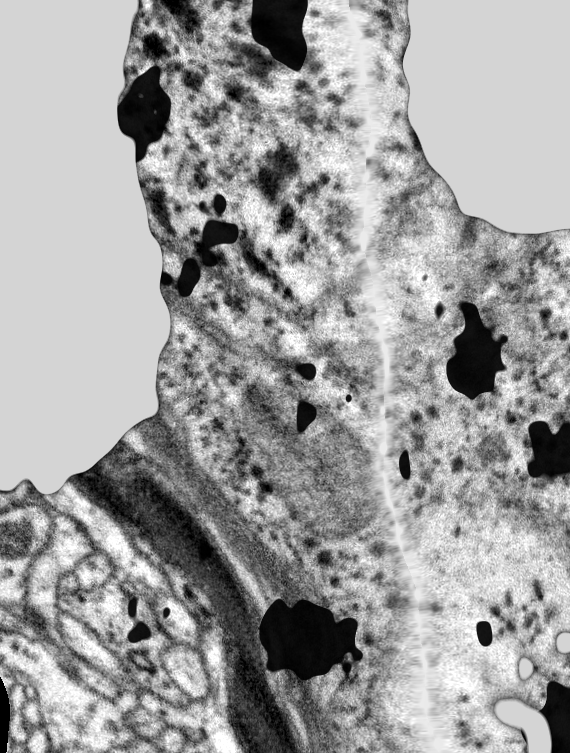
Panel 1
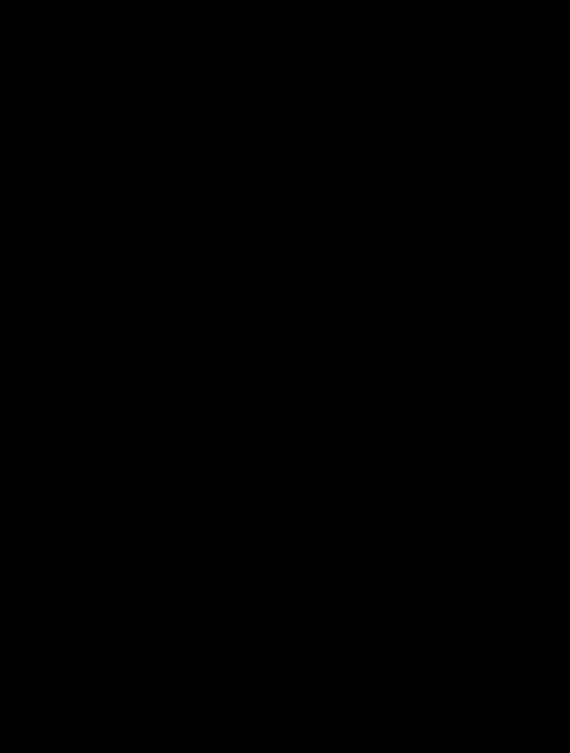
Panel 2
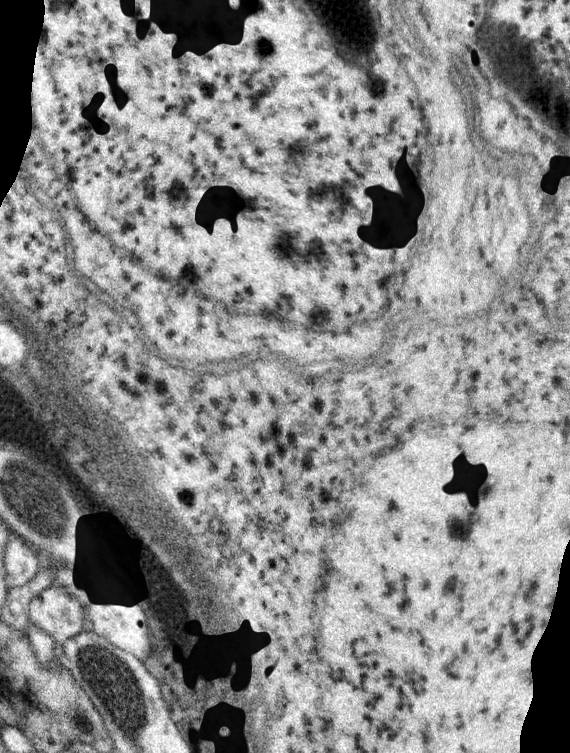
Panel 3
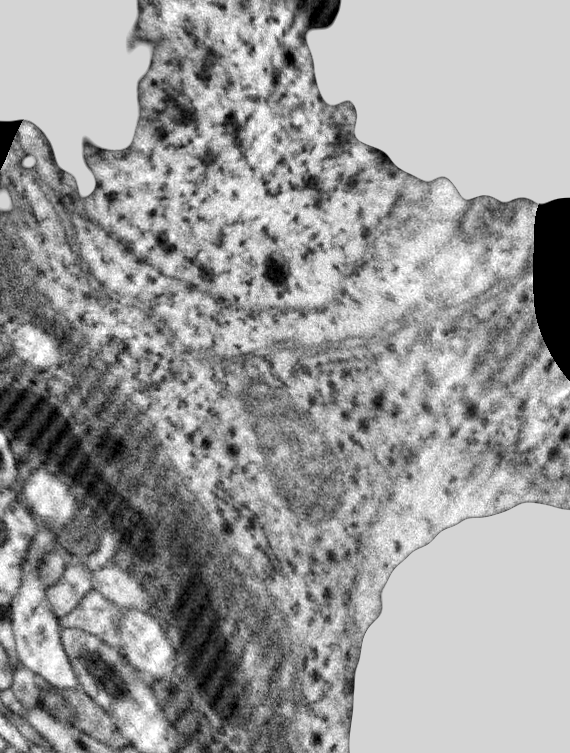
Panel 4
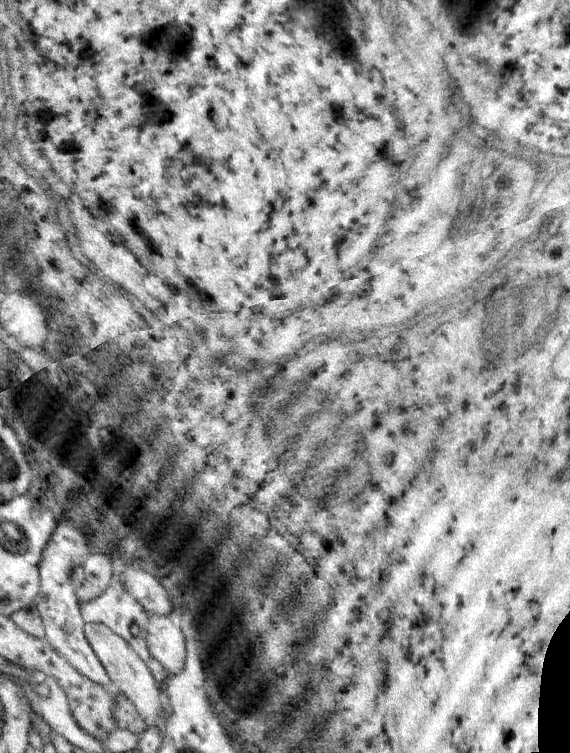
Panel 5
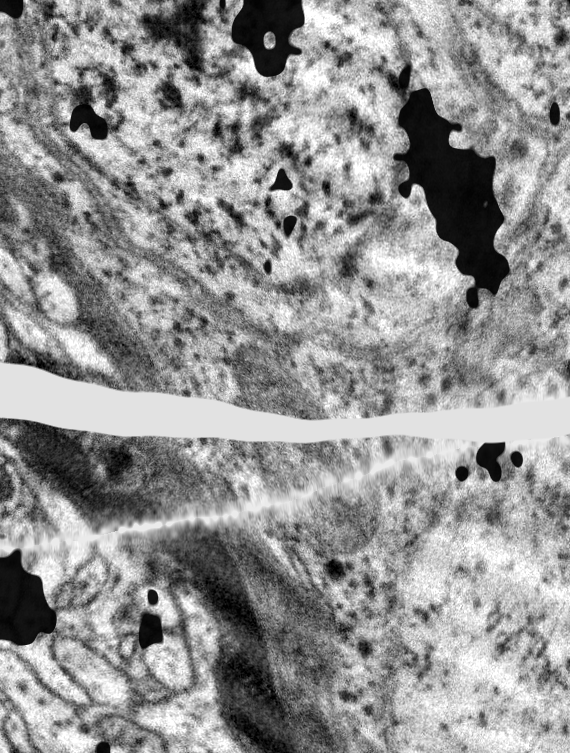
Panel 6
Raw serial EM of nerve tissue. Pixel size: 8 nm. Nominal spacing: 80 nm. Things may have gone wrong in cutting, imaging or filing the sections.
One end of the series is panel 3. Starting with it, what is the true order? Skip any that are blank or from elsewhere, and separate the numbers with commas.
3, 4, 5, 6, 1

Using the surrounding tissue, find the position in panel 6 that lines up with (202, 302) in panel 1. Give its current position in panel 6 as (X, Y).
(187, 249)

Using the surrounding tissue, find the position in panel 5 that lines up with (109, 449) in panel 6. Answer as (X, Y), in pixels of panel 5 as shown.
(117, 433)

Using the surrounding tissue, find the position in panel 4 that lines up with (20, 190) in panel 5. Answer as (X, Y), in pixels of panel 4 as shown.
(39, 206)

